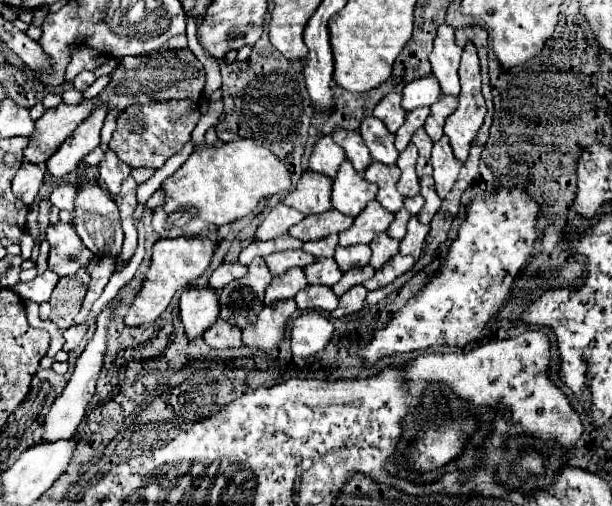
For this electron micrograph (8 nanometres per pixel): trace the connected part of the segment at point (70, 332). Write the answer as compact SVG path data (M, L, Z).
M80 323L80 325L72 325L70 329L66 329L64 331L64 339L66 339L66 343L64 343L64 351L72 351L72 349L76 349L78 345L80 345L80 341L82 341L82 337L84 337L84 333L86 333L86 329L88 329L88 325L86 323Z

